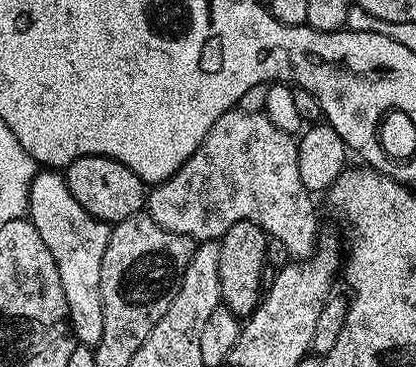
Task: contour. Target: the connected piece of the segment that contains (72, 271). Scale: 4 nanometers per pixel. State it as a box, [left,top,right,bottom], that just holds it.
[28,169,109,325]

